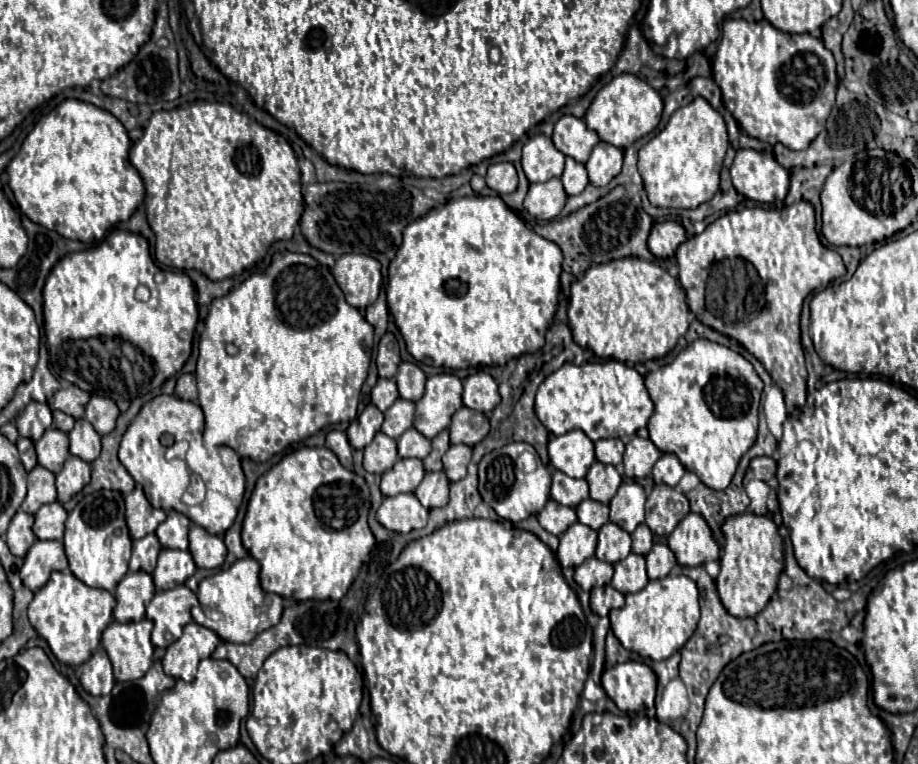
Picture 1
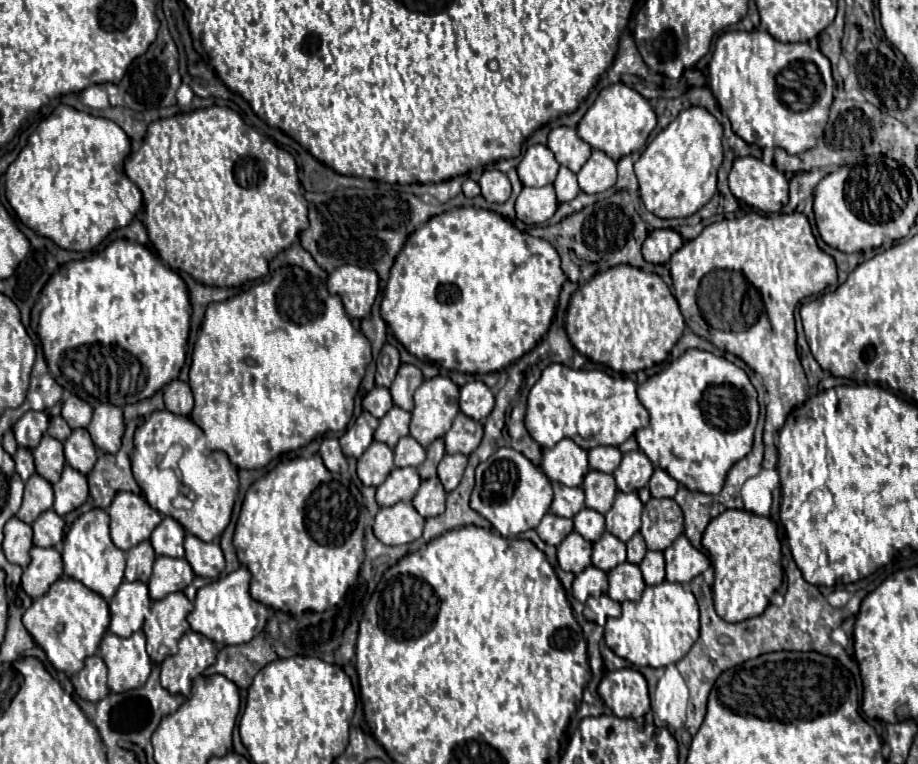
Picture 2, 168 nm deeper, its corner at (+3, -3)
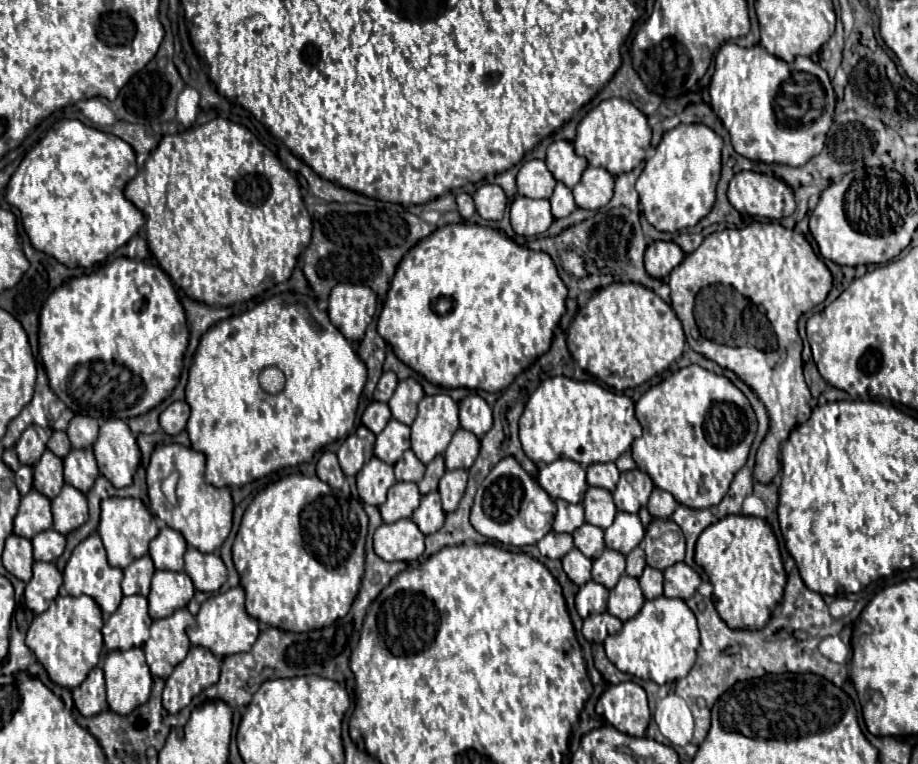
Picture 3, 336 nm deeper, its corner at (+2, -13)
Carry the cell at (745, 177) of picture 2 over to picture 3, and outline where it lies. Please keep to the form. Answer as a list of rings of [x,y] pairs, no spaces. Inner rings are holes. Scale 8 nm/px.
[[[739,172],[729,182],[727,198],[739,214],[779,220],[795,212],[793,190],[775,176]]]

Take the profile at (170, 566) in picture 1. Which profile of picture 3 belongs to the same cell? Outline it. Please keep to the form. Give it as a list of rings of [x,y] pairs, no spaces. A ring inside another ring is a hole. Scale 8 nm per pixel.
[[[159,570],[153,576],[151,592],[149,592],[149,616],[167,618],[179,608],[185,608],[193,598],[195,588],[191,578],[185,572],[167,572]]]

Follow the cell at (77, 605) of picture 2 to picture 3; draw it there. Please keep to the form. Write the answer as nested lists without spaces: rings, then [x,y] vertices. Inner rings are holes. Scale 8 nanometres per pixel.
[[[57,596],[51,606],[35,616],[31,622],[31,628],[27,632],[27,646],[33,650],[35,658],[43,664],[49,678],[63,686],[73,690],[79,686],[91,668],[97,666],[101,648],[103,648],[103,612],[89,596]]]

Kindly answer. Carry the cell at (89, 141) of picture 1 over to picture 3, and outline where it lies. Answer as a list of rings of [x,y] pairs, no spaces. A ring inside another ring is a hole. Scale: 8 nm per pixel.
[[[61,120],[23,158],[9,180],[5,200],[19,208],[23,228],[35,250],[53,256],[67,268],[91,268],[103,262],[117,248],[125,246],[145,224],[143,214],[123,196],[123,190],[137,174],[135,152],[119,136],[85,126],[79,120]]]

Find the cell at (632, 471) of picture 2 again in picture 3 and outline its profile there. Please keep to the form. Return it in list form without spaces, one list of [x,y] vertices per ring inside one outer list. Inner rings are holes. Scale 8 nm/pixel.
[[[639,468],[623,472],[617,482],[617,488],[613,492],[617,510],[637,514],[639,508],[643,508],[647,504],[651,490],[653,490],[653,482],[651,482],[649,474],[641,472]]]

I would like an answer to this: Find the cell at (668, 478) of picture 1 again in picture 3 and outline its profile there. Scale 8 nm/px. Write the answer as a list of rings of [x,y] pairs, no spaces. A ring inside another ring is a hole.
[[[655,488],[651,492],[647,510],[649,510],[649,514],[653,518],[669,518],[675,512],[675,508],[677,508],[677,502],[675,502],[675,498],[669,492],[659,490],[659,488]]]

